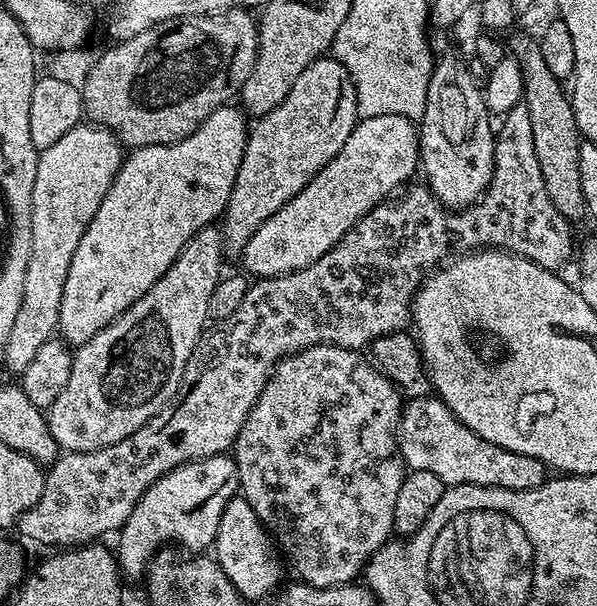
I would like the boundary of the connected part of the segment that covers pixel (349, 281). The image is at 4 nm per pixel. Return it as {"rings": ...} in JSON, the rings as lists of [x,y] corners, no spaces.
{"rings":[[[523,103],[517,105],[509,113],[504,114],[502,121],[505,122],[502,123],[501,129],[499,125],[493,142],[493,174],[491,175],[491,183],[485,188],[484,195],[477,200],[475,205],[468,205],[465,209],[446,209],[442,205],[441,200],[429,189],[428,184],[410,184],[404,191],[381,201],[367,215],[363,215],[363,219],[359,219],[359,223],[355,223],[355,227],[351,227],[351,231],[347,231],[347,235],[343,235],[343,239],[339,239],[339,243],[335,243],[335,247],[331,247],[331,251],[327,251],[327,255],[315,259],[315,263],[311,263],[294,273],[284,273],[281,277],[262,277],[254,280],[249,286],[247,295],[243,295],[243,303],[239,303],[239,308],[236,309],[235,315],[231,315],[226,321],[216,322],[208,332],[198,339],[195,351],[191,351],[191,359],[187,359],[187,367],[183,371],[183,379],[181,380],[181,386],[177,389],[175,400],[162,407],[147,423],[143,423],[143,427],[139,427],[139,431],[127,435],[127,439],[119,439],[119,443],[111,443],[111,447],[103,447],[102,449],[87,451],[86,453],[62,452],[57,460],[48,466],[43,495],[39,499],[39,503],[35,503],[35,507],[31,507],[31,511],[23,513],[21,518],[17,520],[16,532],[21,532],[27,540],[34,541],[37,545],[57,545],[53,547],[88,545],[104,538],[101,537],[104,533],[116,534],[120,530],[121,524],[127,519],[127,515],[131,515],[131,511],[135,511],[135,503],[139,503],[139,499],[143,499],[143,495],[147,491],[147,487],[151,487],[151,483],[155,483],[160,477],[167,475],[171,470],[183,463],[198,461],[204,457],[220,457],[232,450],[233,442],[237,440],[247,415],[253,409],[253,404],[257,402],[263,387],[269,382],[273,369],[284,357],[291,357],[295,353],[301,353],[312,345],[338,345],[344,349],[361,351],[366,347],[372,346],[373,341],[383,335],[391,335],[392,333],[408,330],[413,319],[413,299],[417,295],[417,290],[420,289],[425,282],[425,278],[430,273],[434,272],[442,262],[452,258],[454,255],[464,255],[479,249],[492,247],[494,249],[505,249],[509,253],[519,255],[523,259],[531,259],[531,263],[535,263],[544,269],[564,270],[563,267],[568,263],[569,256],[572,258],[575,253],[575,243],[573,247],[574,226],[563,215],[559,215],[559,207],[555,207],[555,203],[551,203],[551,195],[547,195],[547,187],[543,183],[543,171],[539,169],[539,162],[535,157],[534,136],[531,135],[531,122],[528,119],[527,107]]]}

